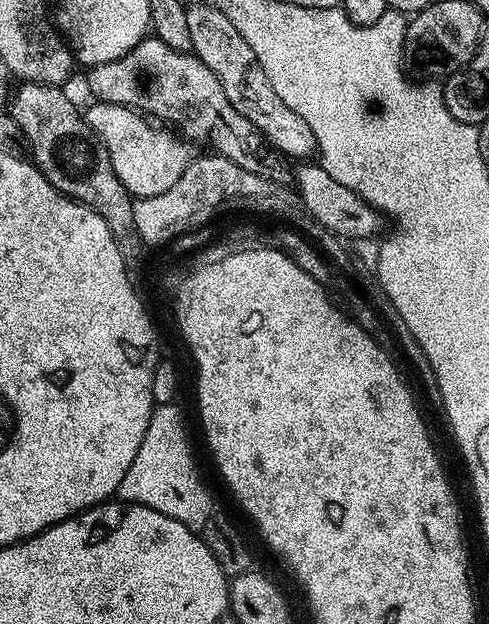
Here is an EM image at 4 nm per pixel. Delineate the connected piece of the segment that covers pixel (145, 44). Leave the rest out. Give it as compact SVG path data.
M147 37L123 59L91 67L88 74L95 100L131 107L151 120L165 121L187 140L195 144L207 143L211 152L223 155L228 161L240 165L240 169L248 169L248 173L270 179L270 167L278 167L284 162L283 156L263 139L256 125L232 109L228 97L224 97L224 89L220 89L220 81L216 81L216 73L212 73L212 69L193 53L177 51L158 38Z

